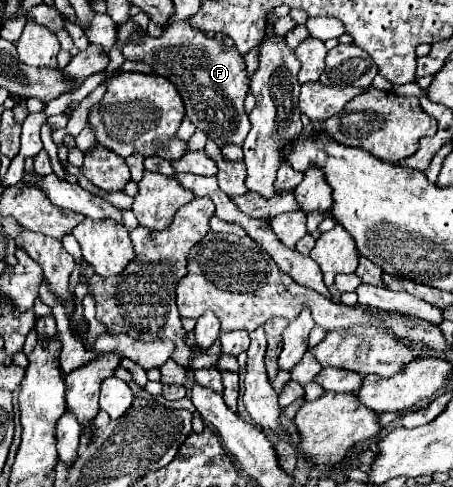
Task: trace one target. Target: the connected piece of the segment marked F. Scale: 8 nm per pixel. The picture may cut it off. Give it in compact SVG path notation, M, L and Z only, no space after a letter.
M132 21L118 27L118 41L124 43L122 51L126 59L144 61L154 67L156 75L170 79L184 101L188 119L204 131L208 139L218 145L242 145L250 131L250 121L244 111L244 99L250 93L244 57L234 47L226 47L222 41L210 39L204 31L192 27L190 21L176 21L168 25L158 39L142 35L134 43L130 41L132 33L136 33Z

